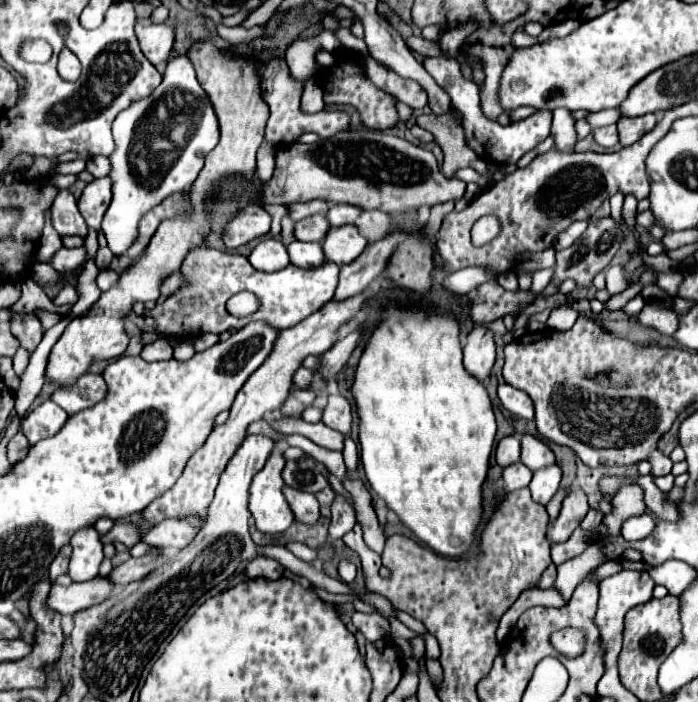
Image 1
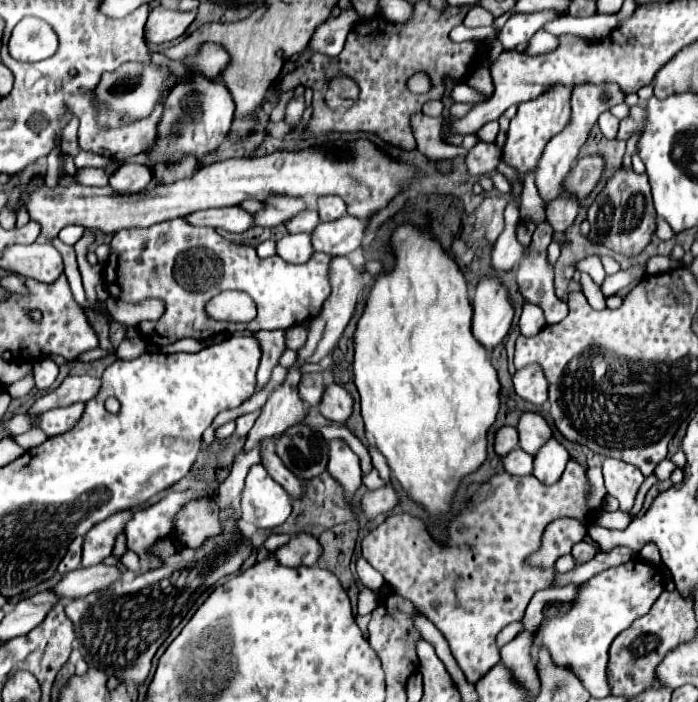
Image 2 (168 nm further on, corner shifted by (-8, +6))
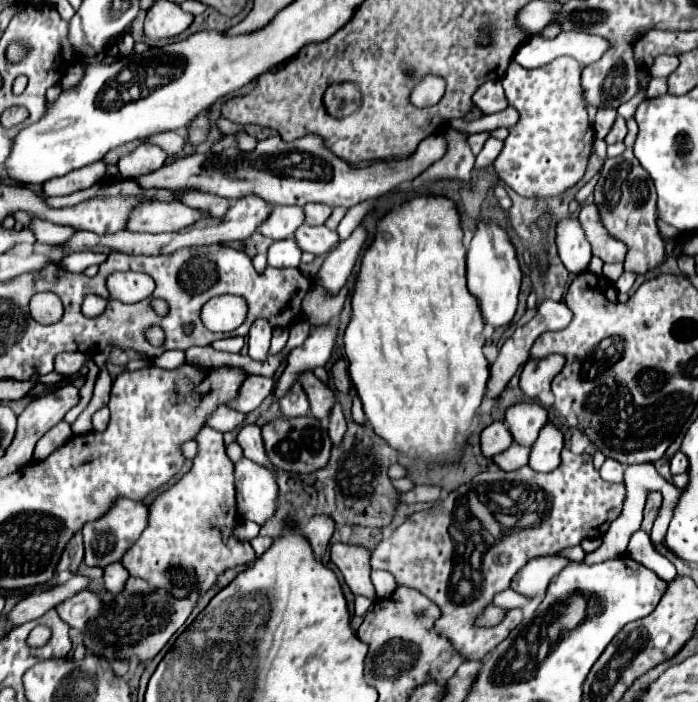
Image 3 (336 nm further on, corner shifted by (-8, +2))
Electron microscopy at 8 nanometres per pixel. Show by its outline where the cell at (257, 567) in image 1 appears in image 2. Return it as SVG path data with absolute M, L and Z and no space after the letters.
M307 533L293 535L287 545L281 545L273 553L277 563L281 563L285 567L299 567L299 565L311 567L311 565L315 565L319 555L321 555L319 541Z

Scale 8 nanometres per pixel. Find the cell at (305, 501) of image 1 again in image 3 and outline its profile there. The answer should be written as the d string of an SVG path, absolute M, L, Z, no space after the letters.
M243 425L237 433L237 443L243 449L243 455L259 465L265 465L271 469L273 465L269 463L265 449L263 449L263 439L261 439L261 427L259 425Z

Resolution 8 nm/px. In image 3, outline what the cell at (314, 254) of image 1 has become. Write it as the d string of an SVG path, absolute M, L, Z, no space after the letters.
M295 239L273 241L267 255L271 267L299 267L301 263L301 249L297 247Z

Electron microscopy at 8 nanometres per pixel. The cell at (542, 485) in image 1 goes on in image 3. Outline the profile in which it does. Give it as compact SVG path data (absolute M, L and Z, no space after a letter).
M547 421L545 429L541 429L537 441L531 447L529 455L529 467L541 473L549 473L559 467L561 463L561 449L563 449L563 433Z

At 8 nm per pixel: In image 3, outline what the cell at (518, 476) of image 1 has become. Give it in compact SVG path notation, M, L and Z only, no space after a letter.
M513 443L509 449L505 449L505 453L499 453L497 457L493 457L493 463L503 471L515 471L527 465L527 459L529 459L529 447Z

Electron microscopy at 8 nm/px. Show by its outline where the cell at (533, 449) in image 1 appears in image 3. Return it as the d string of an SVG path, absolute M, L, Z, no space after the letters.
M515 403L515 405L511 405L511 407L505 411L505 423L507 423L507 427L509 427L515 443L531 447L533 441L535 441L537 435L539 435L539 429L547 423L547 411L545 411L539 403Z

